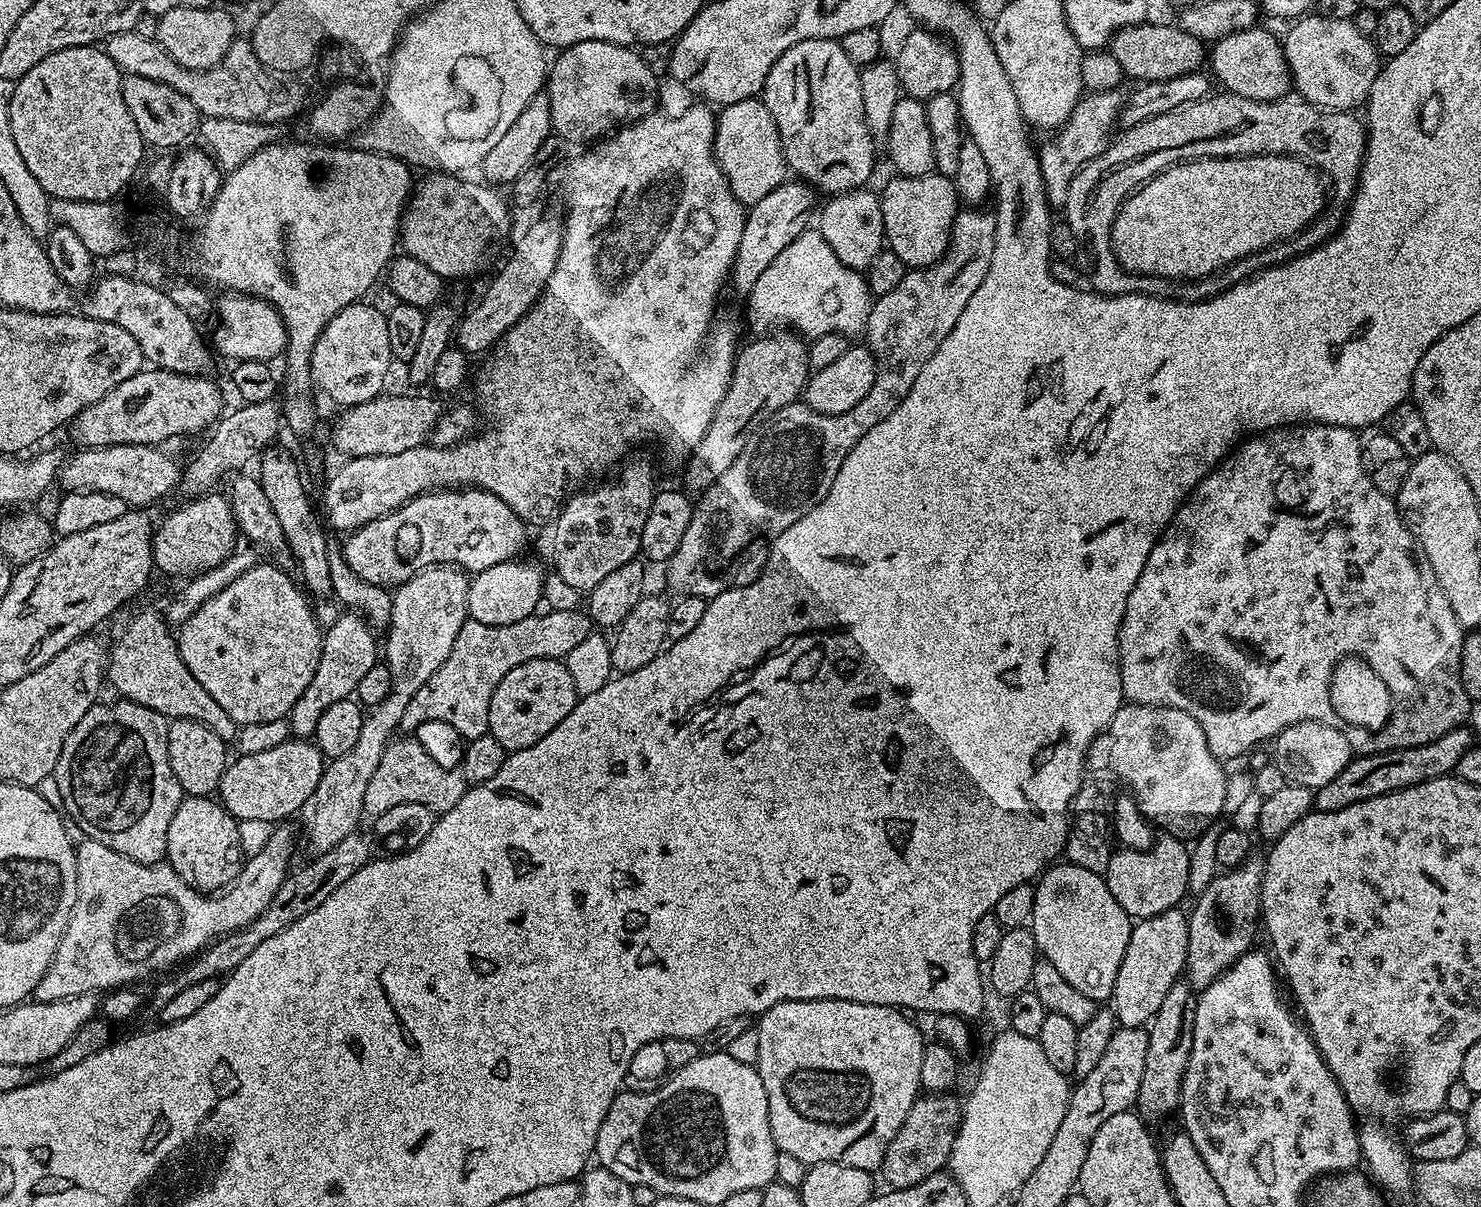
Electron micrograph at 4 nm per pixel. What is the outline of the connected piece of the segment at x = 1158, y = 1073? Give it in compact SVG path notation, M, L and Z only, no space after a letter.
M1177 982L1170 986L1170 994L1166 994L1162 1006L1158 1006L1158 1014L1152 1017L1147 1029L1146 1070L1142 1070L1142 1086L1135 1103L1141 1117L1168 1116L1171 1112L1173 1115L1179 1109L1182 1078L1186 1074L1186 1062L1190 1062L1195 1013L1196 996L1192 985Z

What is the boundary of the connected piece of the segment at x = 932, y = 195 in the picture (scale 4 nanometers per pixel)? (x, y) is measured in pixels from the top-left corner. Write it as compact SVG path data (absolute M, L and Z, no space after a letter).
M893 175L893 180L879 193L887 247L909 269L928 268L946 254L952 237L954 218L958 211L958 197L953 177Z

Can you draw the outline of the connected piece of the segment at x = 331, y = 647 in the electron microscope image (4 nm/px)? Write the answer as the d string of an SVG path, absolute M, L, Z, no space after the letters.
M355 611L344 612L332 625L327 625L320 645L320 657L318 658L318 670L314 670L314 678L310 678L310 686L294 702L291 712L286 719L291 735L296 738L315 737L318 730L318 722L322 719L334 702L342 702L349 699L355 693L358 682L362 682L363 676L370 670L370 666L378 663L378 640L375 640L373 629L369 627L364 616Z

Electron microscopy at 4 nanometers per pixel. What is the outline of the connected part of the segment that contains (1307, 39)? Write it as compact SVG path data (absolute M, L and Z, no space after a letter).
M1305 14L1291 25L1285 36L1282 36L1282 43L1284 46L1284 57L1288 63L1288 71L1292 73L1292 88L1297 92L1299 99L1303 100L1305 104L1313 104L1315 108L1323 108L1325 110L1356 110L1356 107L1363 105L1368 99L1370 90L1374 86L1374 78L1379 76L1382 67L1382 56L1377 51L1375 43L1369 37L1363 36L1358 29L1352 25L1351 20L1331 20L1329 16L1321 16L1319 14Z

